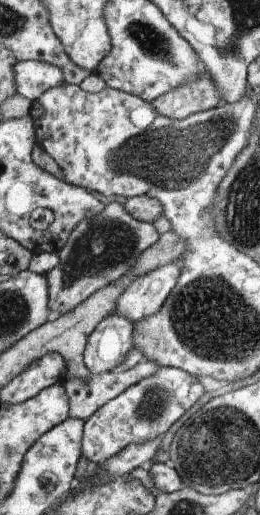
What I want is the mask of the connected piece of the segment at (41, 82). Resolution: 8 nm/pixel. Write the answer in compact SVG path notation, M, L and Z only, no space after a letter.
M19 61L16 65L17 92L35 102L51 88L65 83L65 72L42 61Z

